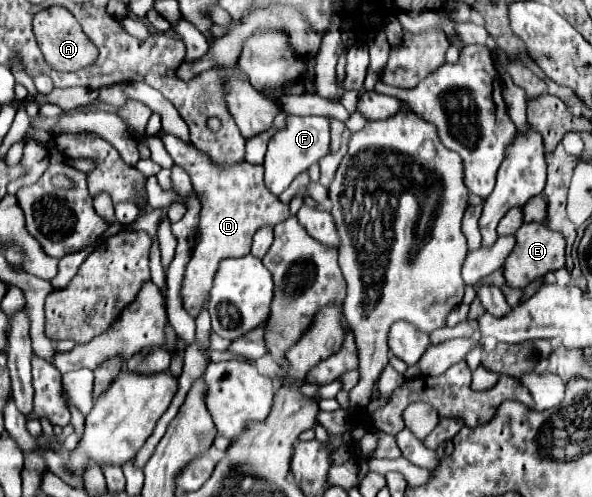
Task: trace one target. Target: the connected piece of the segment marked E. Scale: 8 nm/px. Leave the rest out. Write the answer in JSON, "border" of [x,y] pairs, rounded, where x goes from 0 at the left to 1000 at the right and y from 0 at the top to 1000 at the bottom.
{"border":[[[887,449],[870,469],[870,477],[873,477],[873,493],[850,533],[850,553],[863,577],[883,581],[897,565],[917,557],[921,549],[954,537],[954,481],[948,469],[938,469],[914,449]]]}

